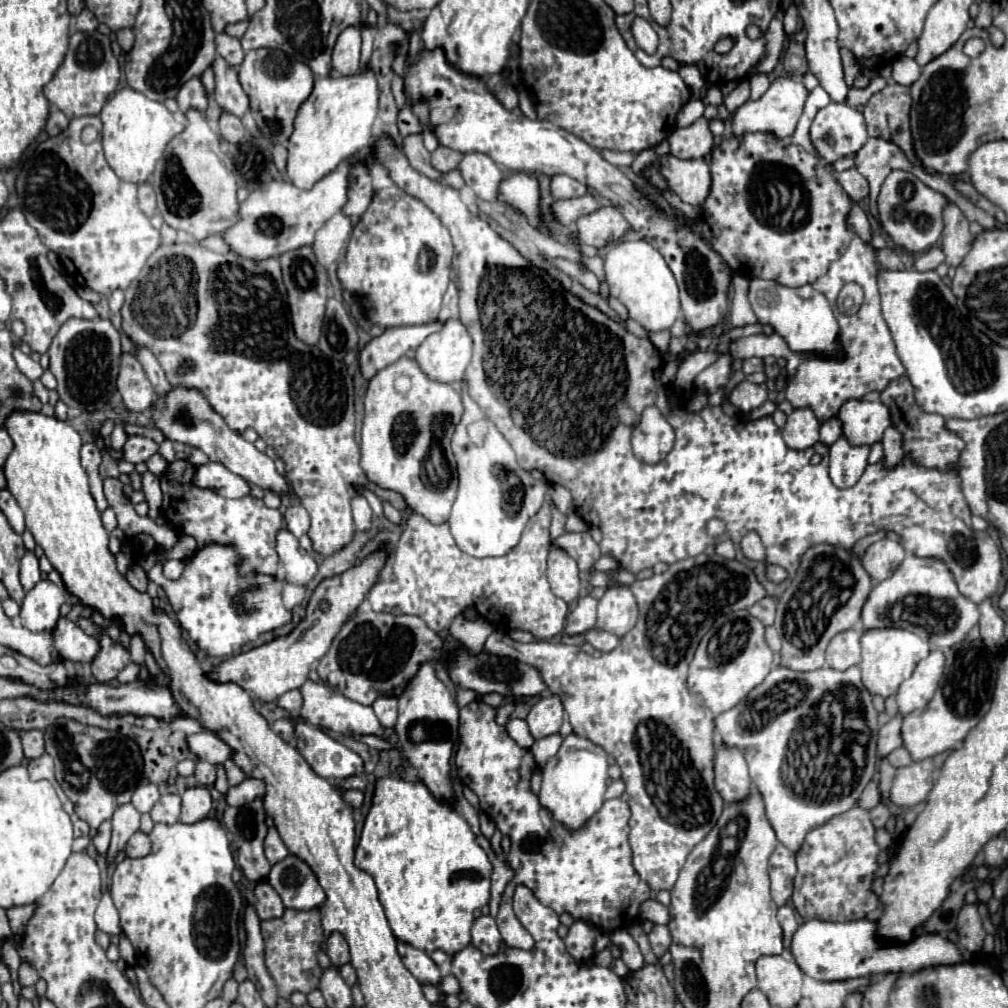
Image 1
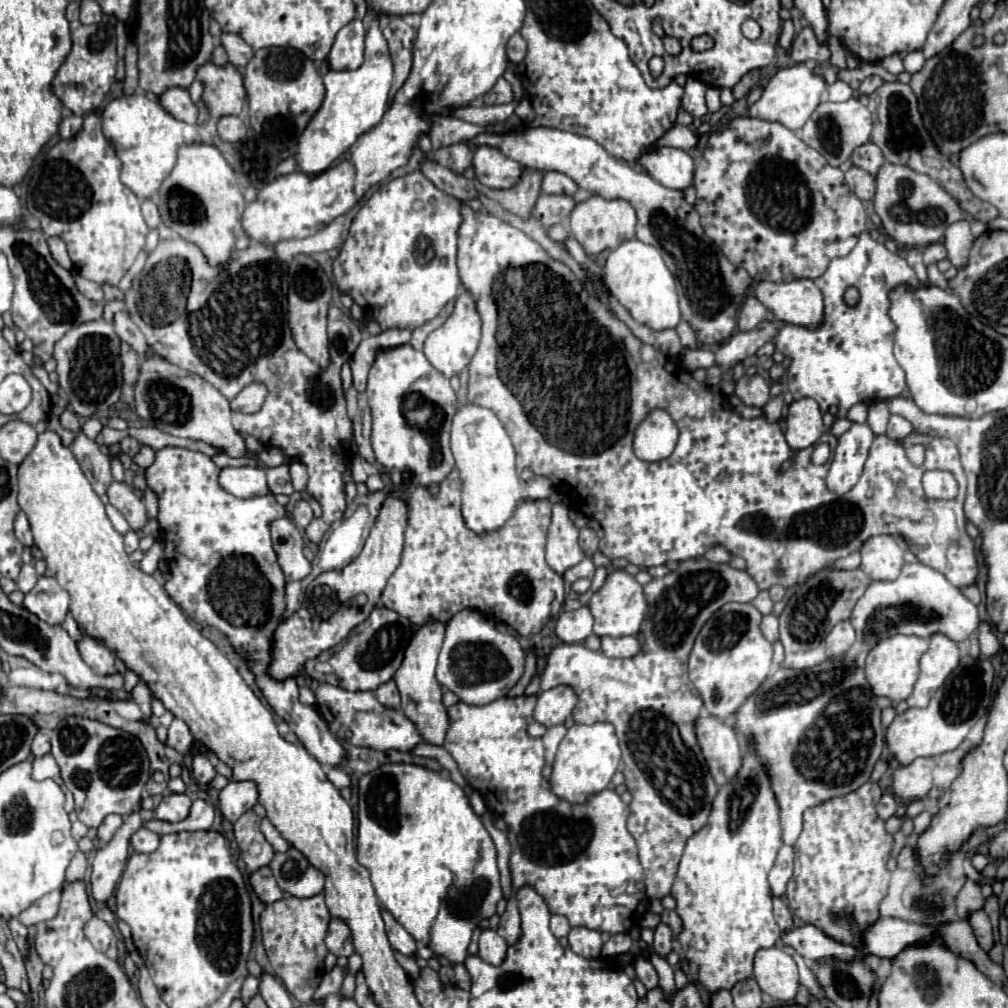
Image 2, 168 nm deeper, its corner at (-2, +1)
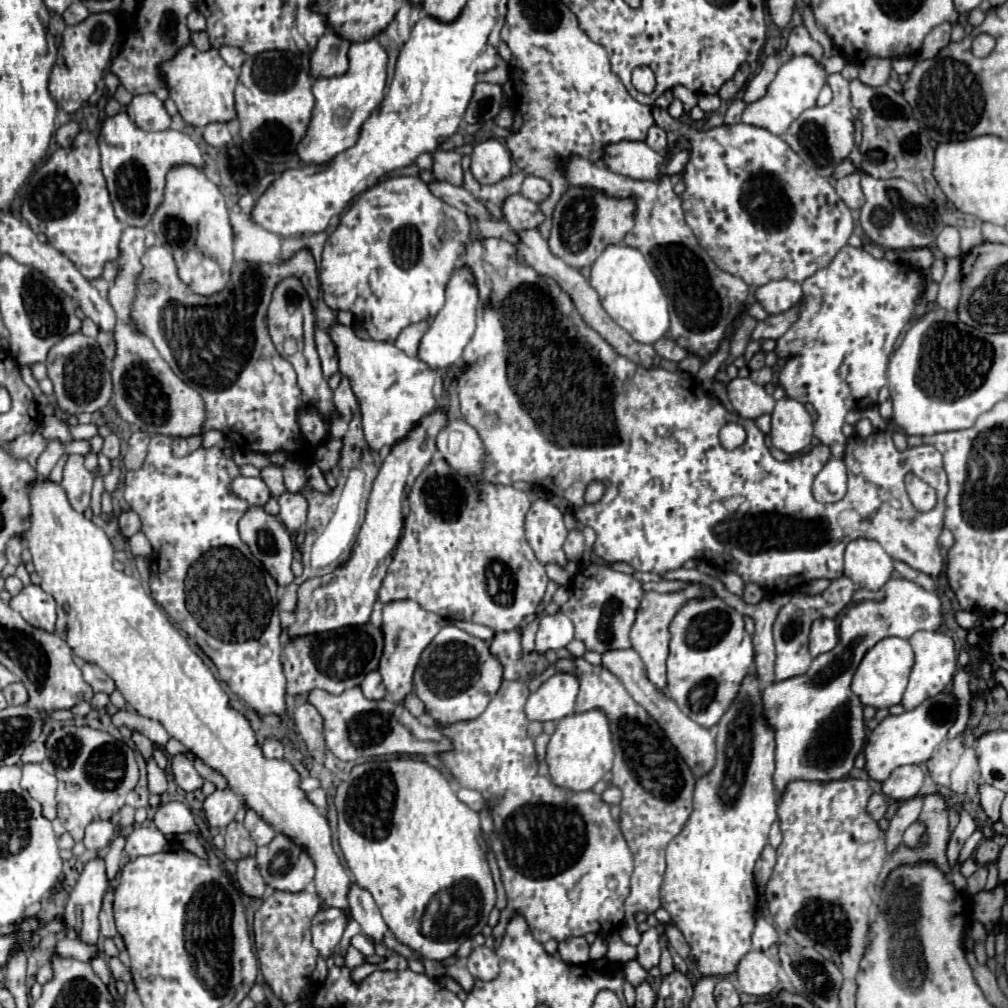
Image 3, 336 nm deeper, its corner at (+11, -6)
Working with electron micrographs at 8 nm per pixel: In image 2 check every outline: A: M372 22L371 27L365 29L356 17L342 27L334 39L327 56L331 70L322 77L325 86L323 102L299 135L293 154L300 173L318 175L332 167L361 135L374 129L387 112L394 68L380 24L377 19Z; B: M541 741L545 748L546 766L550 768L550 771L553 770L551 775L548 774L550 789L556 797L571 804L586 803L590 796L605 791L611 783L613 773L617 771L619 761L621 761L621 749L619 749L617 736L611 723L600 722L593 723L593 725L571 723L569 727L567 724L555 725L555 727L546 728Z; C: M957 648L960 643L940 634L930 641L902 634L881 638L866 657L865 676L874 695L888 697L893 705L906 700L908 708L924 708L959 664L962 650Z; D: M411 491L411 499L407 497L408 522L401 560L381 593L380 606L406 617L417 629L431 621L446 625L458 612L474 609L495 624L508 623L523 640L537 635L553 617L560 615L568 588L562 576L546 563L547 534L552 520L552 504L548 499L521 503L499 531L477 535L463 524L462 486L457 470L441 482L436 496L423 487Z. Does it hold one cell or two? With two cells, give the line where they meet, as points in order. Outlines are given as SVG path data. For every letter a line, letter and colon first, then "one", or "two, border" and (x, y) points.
A: two, border (366, 29), (362, 63), (353, 69), (331, 69)
B: two, border (568, 727), (558, 744), (550, 768)
C: two, border (929, 641), (926, 651), (919, 660), (919, 671), (916, 681), (906, 699)
D: one

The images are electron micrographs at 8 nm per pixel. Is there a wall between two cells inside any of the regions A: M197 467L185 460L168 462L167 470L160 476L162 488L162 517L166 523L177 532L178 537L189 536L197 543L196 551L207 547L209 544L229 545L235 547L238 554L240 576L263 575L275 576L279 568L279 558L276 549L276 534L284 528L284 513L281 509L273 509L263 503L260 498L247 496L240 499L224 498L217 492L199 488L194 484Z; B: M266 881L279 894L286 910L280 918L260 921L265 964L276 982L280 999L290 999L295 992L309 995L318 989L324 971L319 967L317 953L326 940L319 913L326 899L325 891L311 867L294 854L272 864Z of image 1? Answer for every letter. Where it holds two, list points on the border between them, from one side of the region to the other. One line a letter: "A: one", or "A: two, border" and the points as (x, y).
A: one
B: two, border (285, 908), (302, 909), (319, 908)

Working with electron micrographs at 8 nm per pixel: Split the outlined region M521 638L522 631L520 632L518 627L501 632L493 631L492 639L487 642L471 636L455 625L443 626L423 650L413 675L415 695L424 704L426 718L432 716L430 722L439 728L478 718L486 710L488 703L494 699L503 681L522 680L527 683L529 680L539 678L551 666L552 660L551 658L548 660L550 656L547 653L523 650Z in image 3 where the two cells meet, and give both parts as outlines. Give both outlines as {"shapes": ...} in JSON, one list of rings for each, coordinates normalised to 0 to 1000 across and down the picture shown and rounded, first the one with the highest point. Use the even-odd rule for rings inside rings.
{"shapes":[[[[442,620],[420,645],[410,670],[413,691],[421,698],[422,710],[429,710],[429,718],[436,722],[444,721],[453,716],[474,712],[490,693],[499,677],[498,660],[485,646],[485,638],[467,631],[456,622]]],[[[512,622],[508,625],[492,627],[484,636],[485,646],[496,657],[499,665],[499,676],[525,675],[535,673],[547,661],[545,649],[522,647],[519,645],[518,626]]]]}

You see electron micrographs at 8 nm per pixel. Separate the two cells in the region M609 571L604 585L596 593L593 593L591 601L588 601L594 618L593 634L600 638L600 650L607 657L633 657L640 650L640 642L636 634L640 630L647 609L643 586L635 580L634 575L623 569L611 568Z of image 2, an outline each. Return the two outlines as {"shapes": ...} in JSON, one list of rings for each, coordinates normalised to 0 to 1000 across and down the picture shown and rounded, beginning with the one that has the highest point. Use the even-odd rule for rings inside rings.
{"shapes":[[[[606,563],[604,566],[599,580],[591,588],[588,588],[586,596],[583,596],[584,604],[589,613],[588,629],[594,633],[598,631],[609,633],[631,631],[642,604],[638,581],[630,575],[629,570],[618,564]]],[[[598,631],[595,633],[596,641],[599,650],[607,653],[623,653],[634,648],[635,637],[632,631],[605,632]]]]}

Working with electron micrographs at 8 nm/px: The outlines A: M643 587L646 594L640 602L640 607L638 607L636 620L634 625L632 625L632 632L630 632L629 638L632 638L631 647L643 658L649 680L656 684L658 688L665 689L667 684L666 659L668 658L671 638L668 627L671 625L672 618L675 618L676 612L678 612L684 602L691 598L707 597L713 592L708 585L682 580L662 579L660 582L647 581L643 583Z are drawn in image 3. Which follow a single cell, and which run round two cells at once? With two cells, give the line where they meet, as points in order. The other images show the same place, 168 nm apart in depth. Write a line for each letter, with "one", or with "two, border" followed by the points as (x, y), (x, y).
A: two, border (691, 583), (673, 592), (646, 591)

